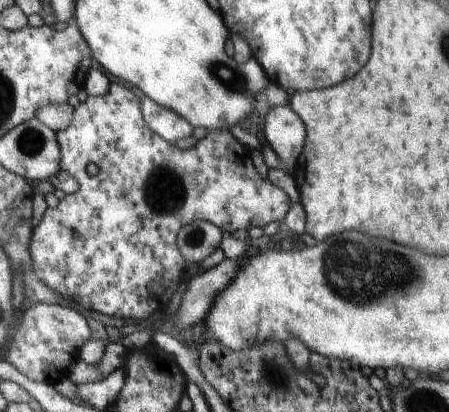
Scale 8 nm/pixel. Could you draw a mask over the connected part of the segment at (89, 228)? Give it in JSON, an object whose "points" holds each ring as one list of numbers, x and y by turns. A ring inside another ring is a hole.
{"points":[[121,80,112,82,108,94,105,96,94,97,89,95,84,102,80,102,79,106,74,109,69,129,56,132,62,150,62,170,69,172,70,176,79,183,79,188,77,192,66,194,65,198,61,198,55,208,48,208,45,211,41,221,33,229,29,252,37,278,60,295,75,297,82,305,85,305,89,310,93,310,93,312,109,314,109,316,115,316,115,318,145,320,161,304,161,284,169,284,169,282,177,284,179,282,179,276,171,278,171,272,173,270,179,272,179,268,185,266,184,255,180,252,179,245,176,243,181,226,184,227,186,224,192,223,193,220,204,220,220,228,223,236,228,234,238,240,247,240,249,228,263,228,271,222,283,221,288,214,292,200,281,188,271,184,268,179,261,178,251,161,251,154,247,152,249,148,241,144,225,129,211,129,192,148,184,150,179,149,169,141,163,140,145,124,143,113,140,111,141,101,131,91,131,86,124,85,122,82],[88,164,97,166,97,174,89,175,87,173]]}

